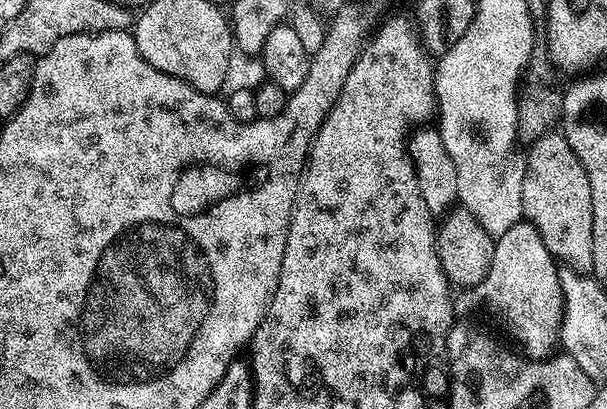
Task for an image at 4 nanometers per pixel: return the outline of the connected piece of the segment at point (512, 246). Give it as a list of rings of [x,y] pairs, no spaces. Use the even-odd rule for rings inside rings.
[[[523,219],[514,223],[506,235],[495,238],[495,242],[490,271],[486,271],[486,279],[482,279],[480,285],[467,290],[468,301],[472,305],[485,301],[489,311],[500,316],[501,323],[517,341],[515,344],[522,350],[523,356],[543,359],[557,348],[560,324],[564,318],[558,262],[546,243],[542,243],[542,235],[538,235],[535,227]]]

